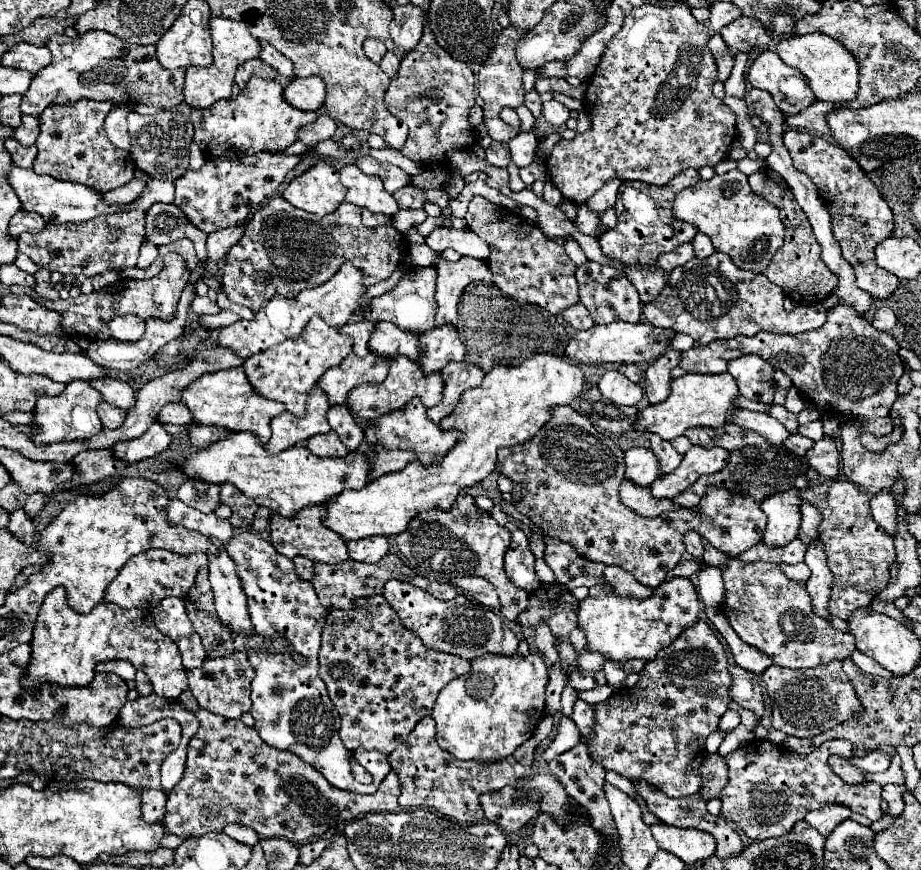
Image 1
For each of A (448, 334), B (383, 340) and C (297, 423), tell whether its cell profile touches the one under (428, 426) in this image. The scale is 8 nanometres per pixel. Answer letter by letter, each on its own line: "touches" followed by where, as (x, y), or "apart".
A: apart
B: apart
C: apart

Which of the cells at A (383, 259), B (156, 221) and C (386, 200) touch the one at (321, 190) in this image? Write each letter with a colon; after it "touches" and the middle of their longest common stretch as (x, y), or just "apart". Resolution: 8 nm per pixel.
A: touches (310, 212)
B: apart
C: touches (343, 185)

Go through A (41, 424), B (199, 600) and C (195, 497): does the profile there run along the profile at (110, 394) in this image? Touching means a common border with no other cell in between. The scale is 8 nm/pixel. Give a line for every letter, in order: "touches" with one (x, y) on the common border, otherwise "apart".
A: touches (96, 390)
B: apart
C: apart

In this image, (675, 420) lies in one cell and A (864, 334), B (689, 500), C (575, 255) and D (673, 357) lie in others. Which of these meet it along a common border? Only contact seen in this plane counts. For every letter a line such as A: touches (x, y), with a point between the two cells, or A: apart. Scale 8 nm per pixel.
A: touches (705, 373)
B: apart
C: apart
D: touches (666, 397)

